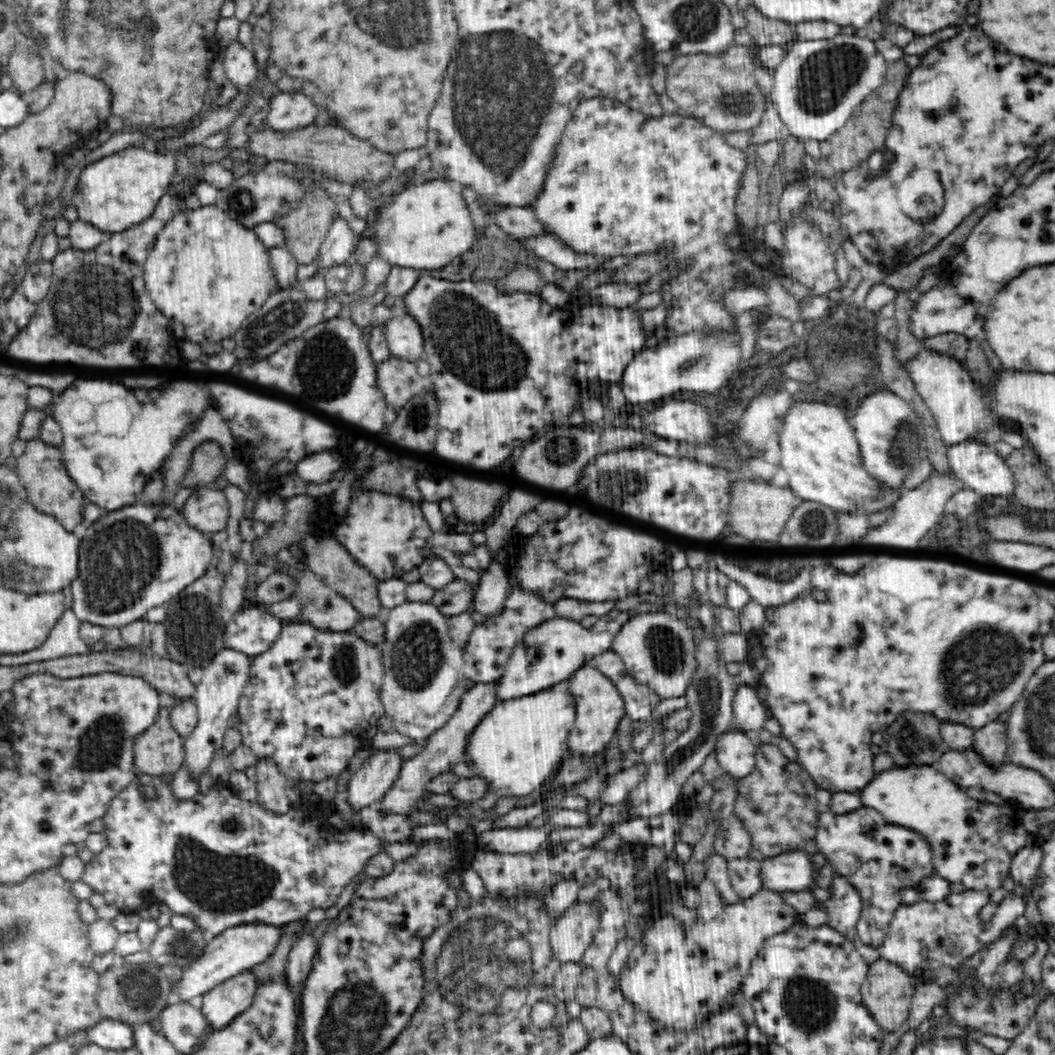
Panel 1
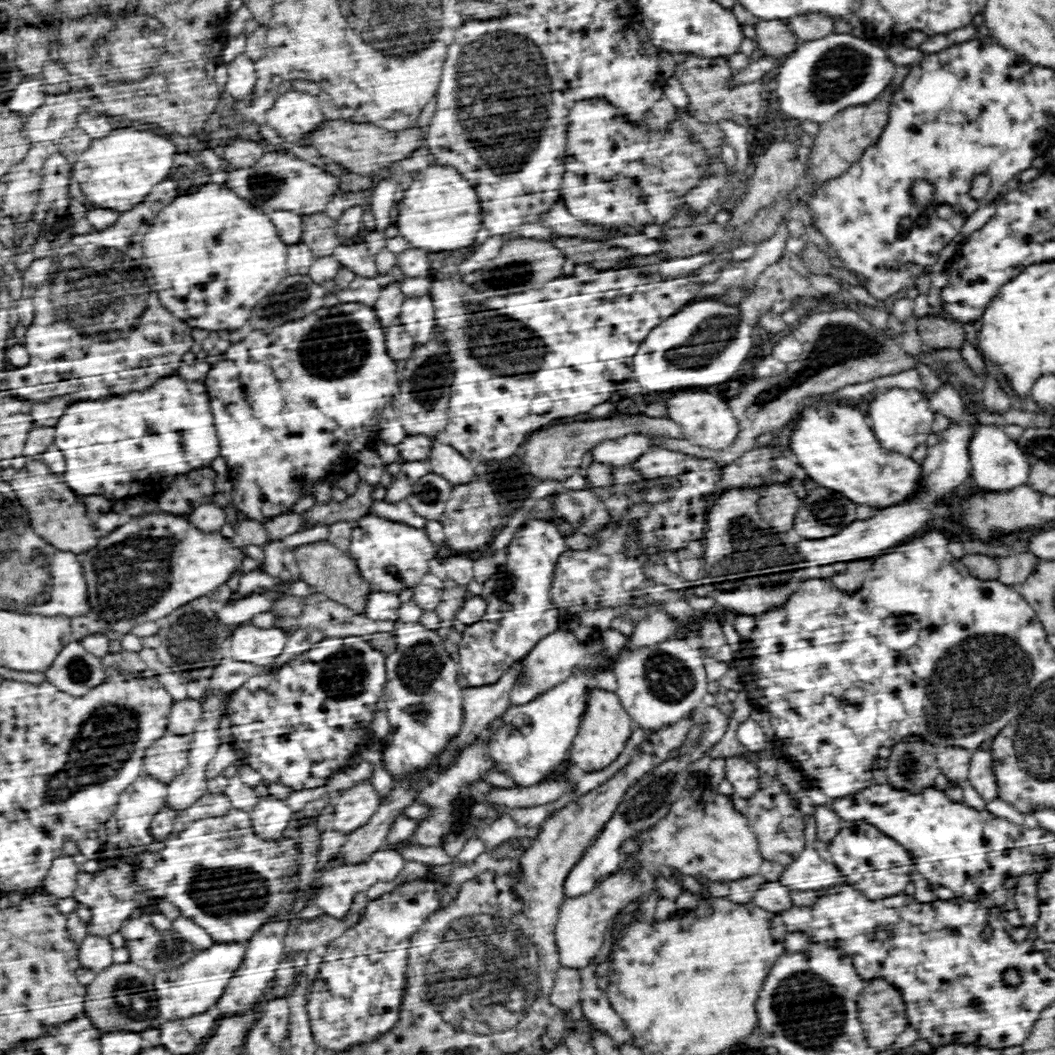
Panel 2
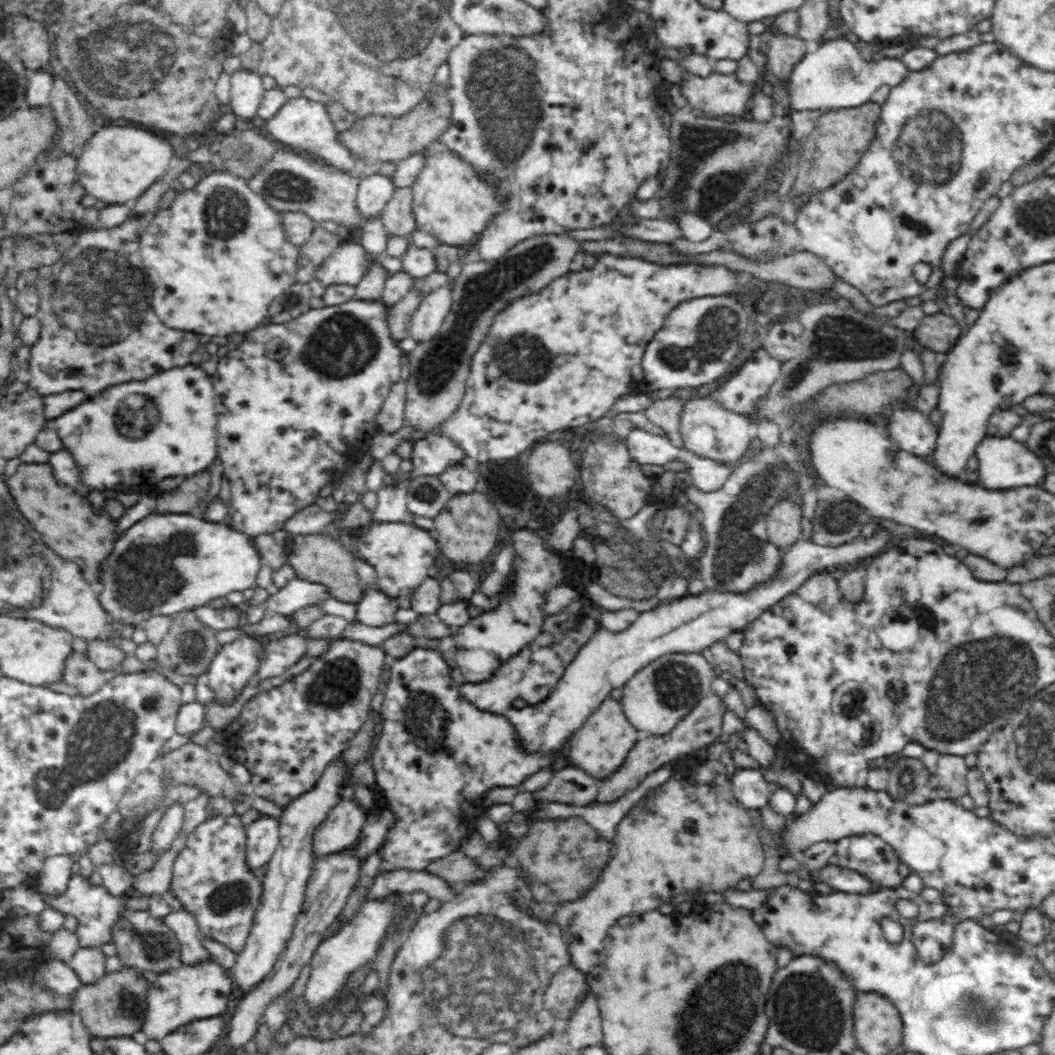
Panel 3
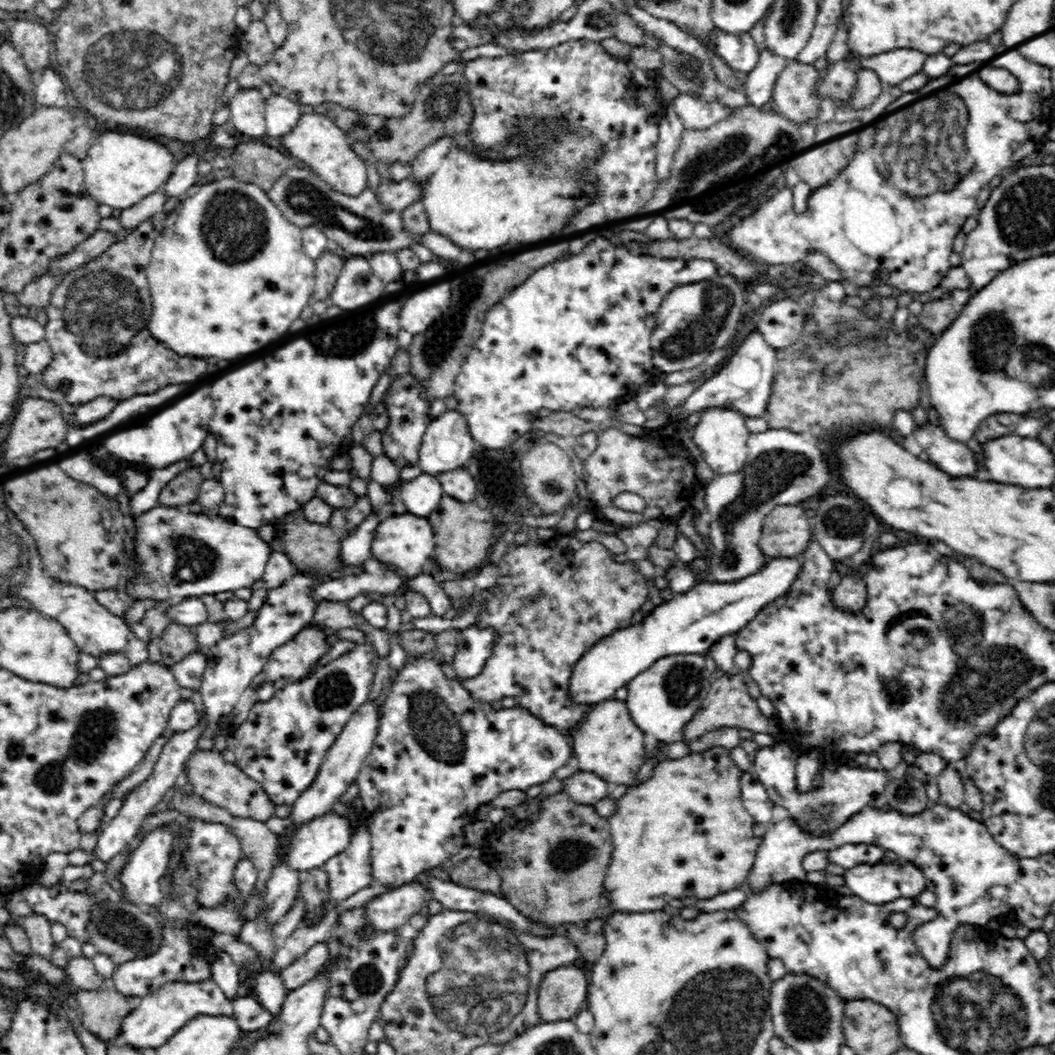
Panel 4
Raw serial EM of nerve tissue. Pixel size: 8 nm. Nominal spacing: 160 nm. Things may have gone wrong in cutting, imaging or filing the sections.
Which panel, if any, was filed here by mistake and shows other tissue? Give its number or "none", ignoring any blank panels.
none

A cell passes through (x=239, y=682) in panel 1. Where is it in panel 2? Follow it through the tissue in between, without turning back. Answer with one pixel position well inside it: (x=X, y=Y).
(x=204, y=743)

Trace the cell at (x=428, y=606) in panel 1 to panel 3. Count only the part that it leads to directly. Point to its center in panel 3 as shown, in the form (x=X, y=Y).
(x=438, y=755)

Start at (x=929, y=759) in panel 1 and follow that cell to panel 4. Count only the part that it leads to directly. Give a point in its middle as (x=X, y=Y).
(x=904, y=793)

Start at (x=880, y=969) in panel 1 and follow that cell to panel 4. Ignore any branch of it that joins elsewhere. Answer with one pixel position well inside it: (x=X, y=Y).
(x=872, y=1030)

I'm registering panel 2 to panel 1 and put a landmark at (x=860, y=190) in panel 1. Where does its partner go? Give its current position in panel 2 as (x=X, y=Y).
(x=861, y=186)

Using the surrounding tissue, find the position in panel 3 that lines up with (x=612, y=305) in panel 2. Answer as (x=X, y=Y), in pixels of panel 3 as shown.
(x=612, y=305)

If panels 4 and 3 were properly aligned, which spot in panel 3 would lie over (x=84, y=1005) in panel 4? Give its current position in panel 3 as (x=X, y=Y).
(x=85, y=1008)

